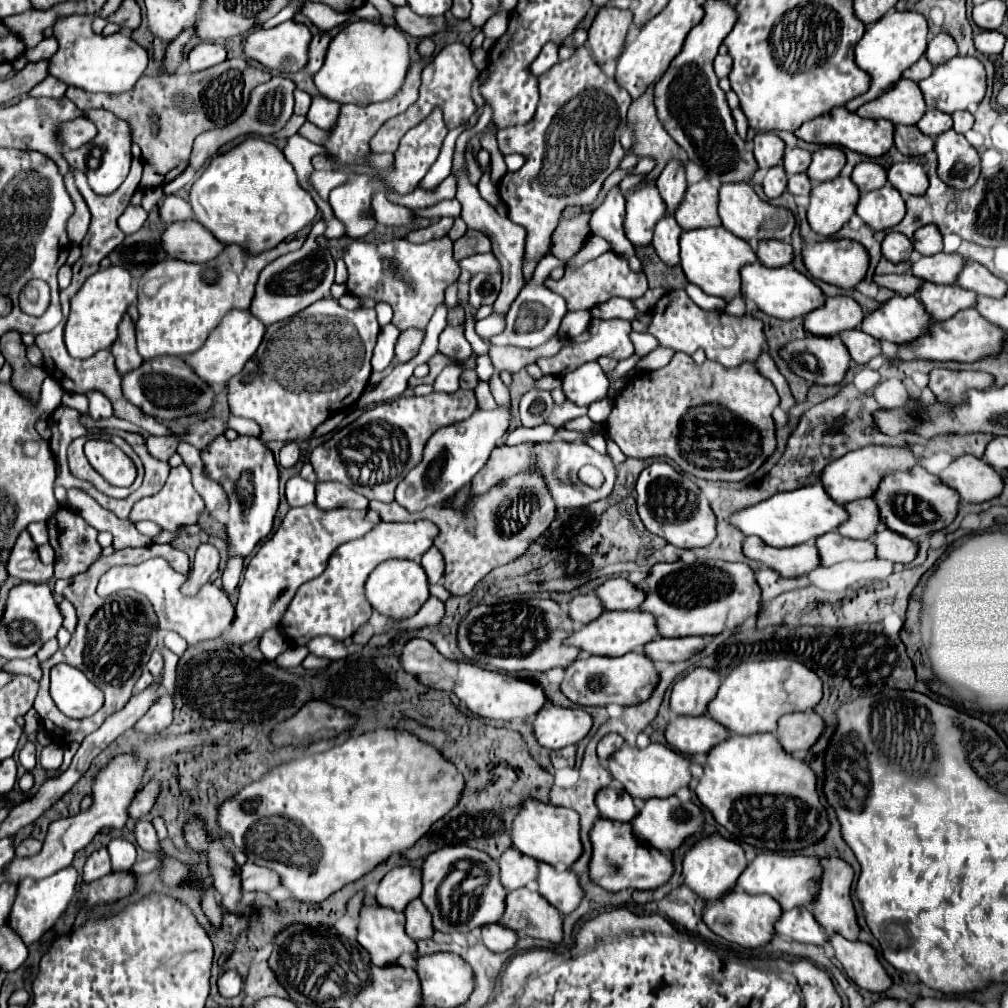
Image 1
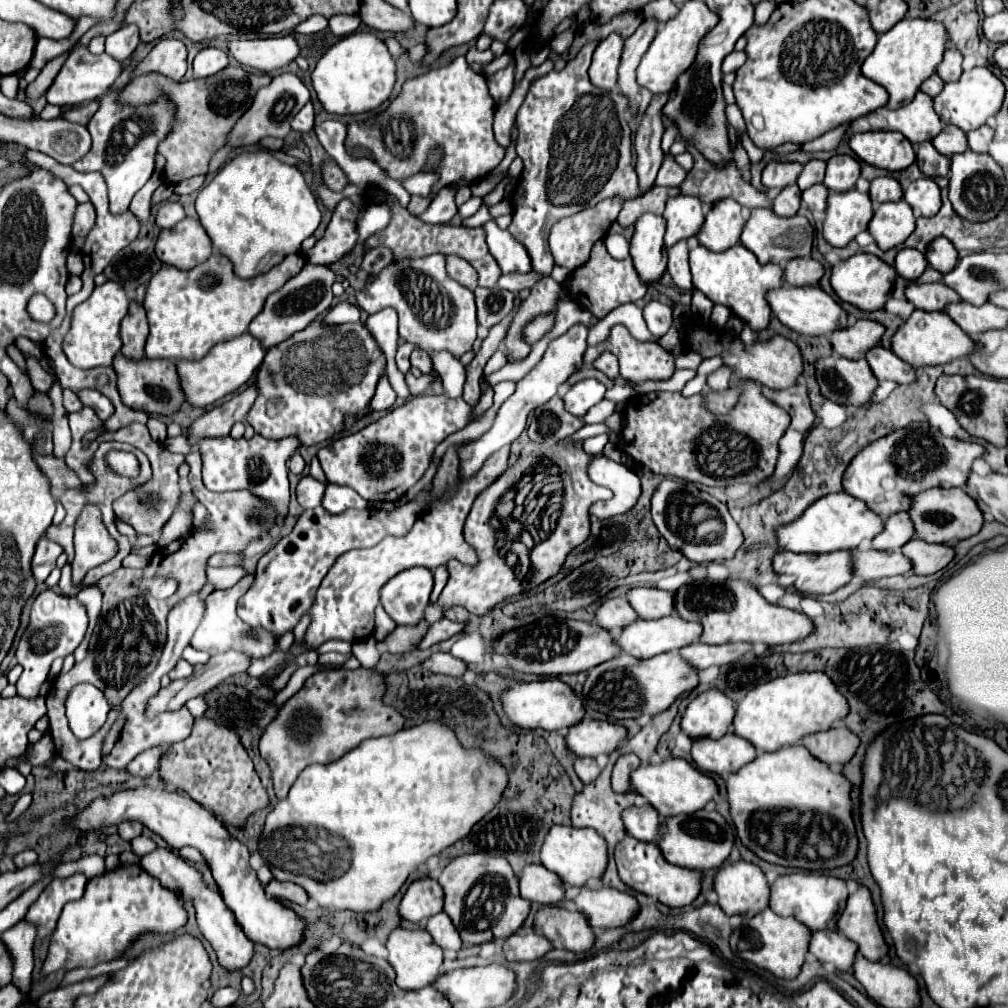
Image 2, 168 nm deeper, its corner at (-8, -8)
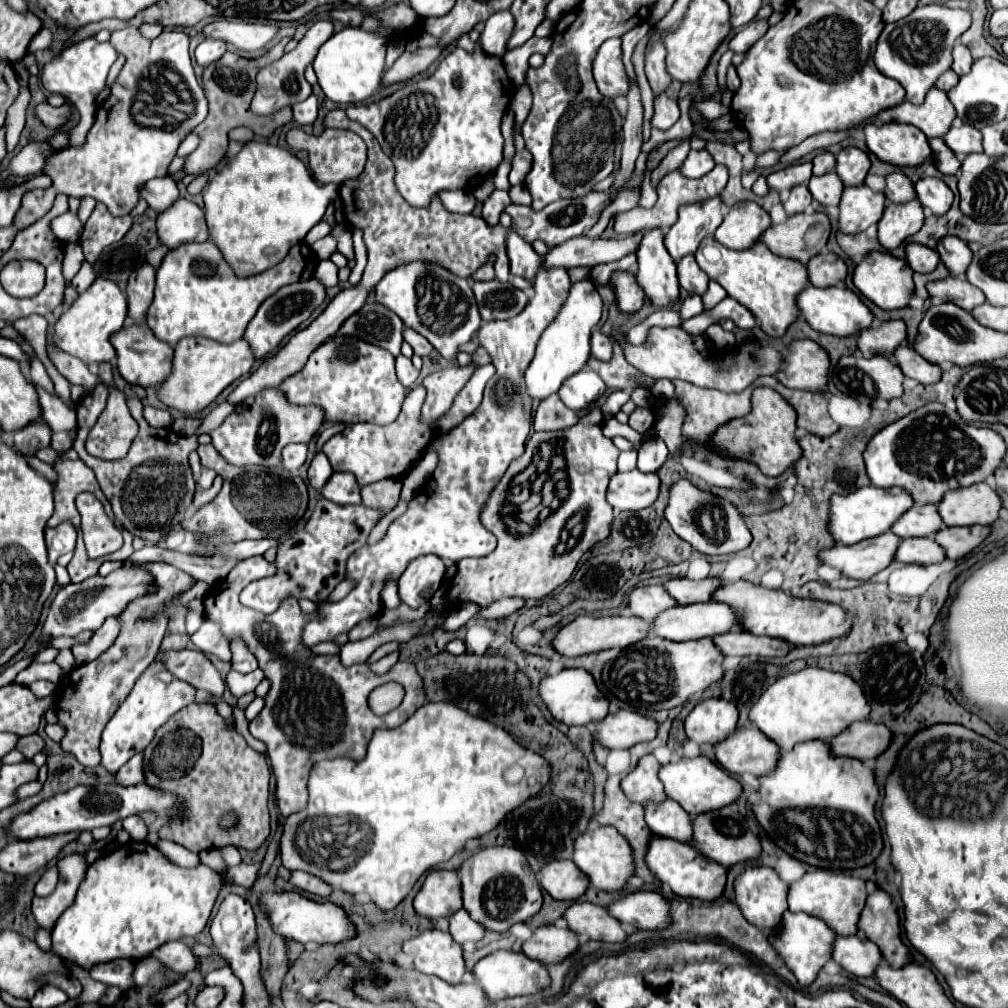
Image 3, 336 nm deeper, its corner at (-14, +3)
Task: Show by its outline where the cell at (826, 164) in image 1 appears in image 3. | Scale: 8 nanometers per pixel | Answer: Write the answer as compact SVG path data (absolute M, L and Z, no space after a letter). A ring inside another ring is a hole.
M856 147L842 149L840 155L836 157L836 173L846 187L864 183L868 169L870 169L868 155Z

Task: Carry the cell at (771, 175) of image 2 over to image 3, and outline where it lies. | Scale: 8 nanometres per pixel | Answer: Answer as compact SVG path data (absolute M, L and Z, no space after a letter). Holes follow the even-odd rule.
M796 163L796 165L788 165L780 171L774 171L766 177L768 187L782 191L782 189L792 189L794 185L806 185L812 177L812 163Z

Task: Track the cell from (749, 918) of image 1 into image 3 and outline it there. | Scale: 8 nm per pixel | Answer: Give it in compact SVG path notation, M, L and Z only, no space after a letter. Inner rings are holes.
M786 911L784 919L782 919L782 927L778 929L778 933L774 937L768 937L768 939L772 941L772 945L776 945L776 951L784 957L786 965L796 975L798 983L800 985L810 985L818 977L818 971L832 957L832 947L834 947L834 941L836 941L836 933L832 933L832 929L824 921L820 921L812 915Z

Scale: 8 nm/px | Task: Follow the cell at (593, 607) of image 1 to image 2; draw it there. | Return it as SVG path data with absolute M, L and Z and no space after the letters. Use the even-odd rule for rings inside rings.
M608 598L594 614L594 622L610 634L622 632L624 624L630 624L636 618L638 616L634 616L634 610L626 604L626 598Z

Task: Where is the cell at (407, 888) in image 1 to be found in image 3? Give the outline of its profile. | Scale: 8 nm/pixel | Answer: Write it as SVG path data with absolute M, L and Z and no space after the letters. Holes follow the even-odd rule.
M432 871L414 897L414 909L420 917L426 919L450 917L462 909L462 887L458 873Z

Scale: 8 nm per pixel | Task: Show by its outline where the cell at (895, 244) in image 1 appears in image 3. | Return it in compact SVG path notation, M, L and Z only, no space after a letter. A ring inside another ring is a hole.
M910 243L906 247L906 261L916 273L932 273L936 265L940 263L940 257L934 249L920 245L920 243Z

